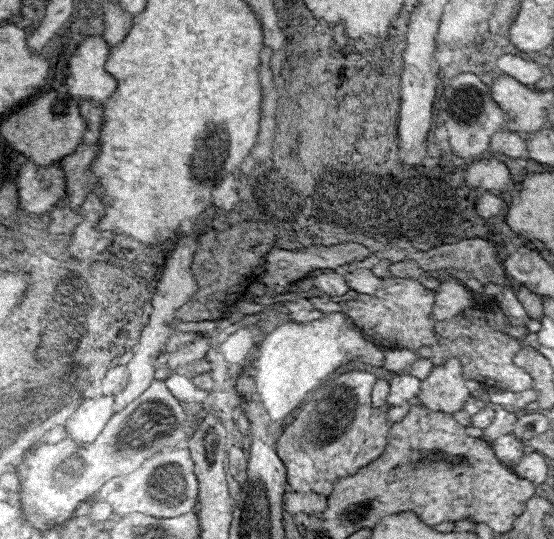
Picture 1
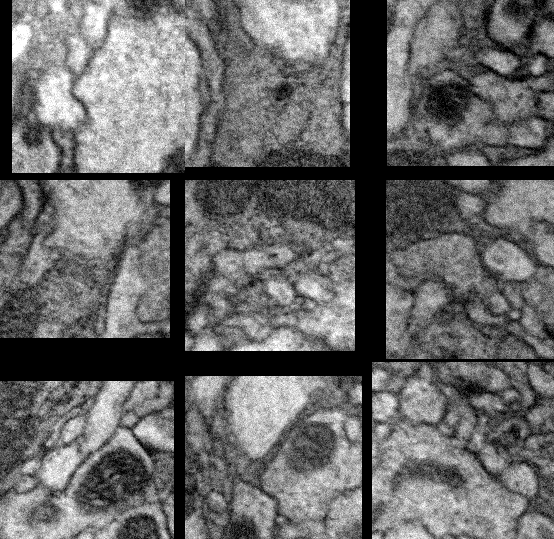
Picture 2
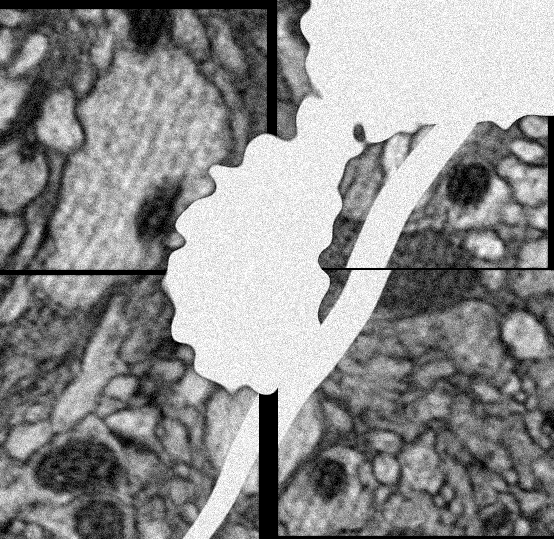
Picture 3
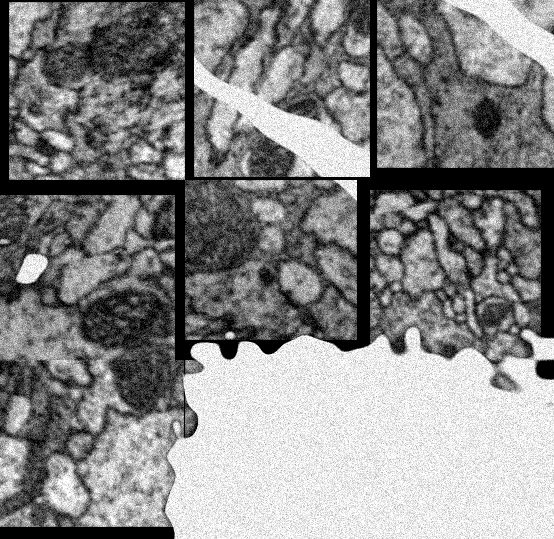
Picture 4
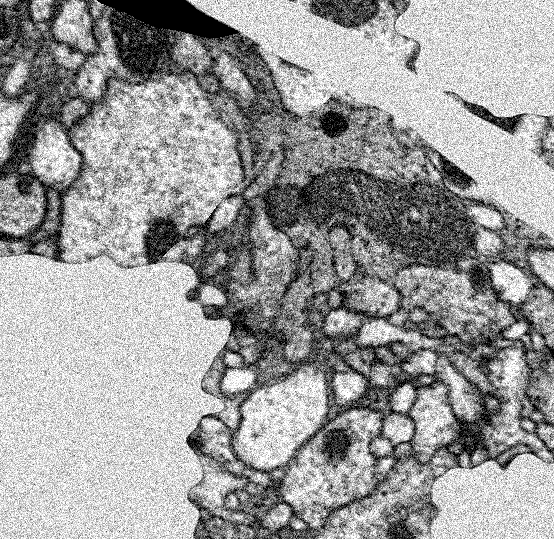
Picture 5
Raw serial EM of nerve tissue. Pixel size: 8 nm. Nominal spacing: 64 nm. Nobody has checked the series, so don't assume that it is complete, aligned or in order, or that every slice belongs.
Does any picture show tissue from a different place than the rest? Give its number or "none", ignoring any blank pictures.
none

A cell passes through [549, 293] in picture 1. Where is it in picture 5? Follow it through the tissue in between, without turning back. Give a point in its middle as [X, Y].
[510, 282]

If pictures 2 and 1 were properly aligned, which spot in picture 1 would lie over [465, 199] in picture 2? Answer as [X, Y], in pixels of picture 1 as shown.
[488, 201]

